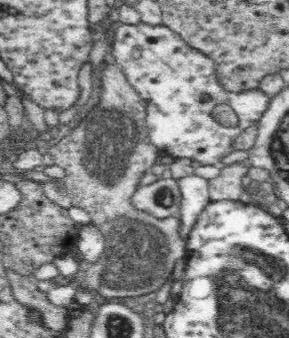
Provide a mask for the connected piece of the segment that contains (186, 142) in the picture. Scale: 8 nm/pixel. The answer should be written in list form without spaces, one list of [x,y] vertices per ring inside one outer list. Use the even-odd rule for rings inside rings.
[[[141,22],[137,25],[118,24],[110,51],[116,60],[115,63],[127,76],[136,95],[143,103],[146,138],[162,155],[170,155],[175,159],[178,157],[179,159],[191,159],[201,165],[220,167],[221,159],[235,150],[237,137],[253,119],[259,119],[259,115],[263,113],[269,100],[257,90],[253,93],[243,93],[241,96],[225,92],[213,76],[211,59],[187,46],[177,34],[165,26],[149,26]],[[217,105],[229,105],[235,111],[237,114],[235,127],[223,126],[211,115],[211,111]]]

